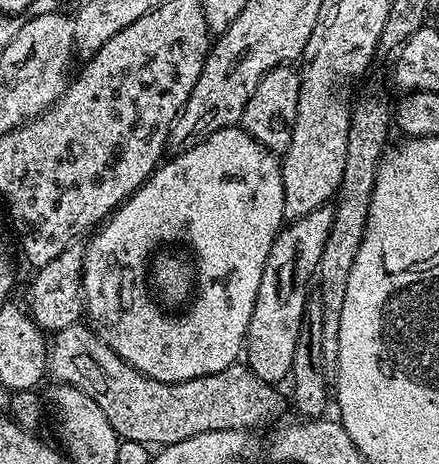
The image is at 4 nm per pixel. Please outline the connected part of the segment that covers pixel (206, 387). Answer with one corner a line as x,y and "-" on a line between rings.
81,322
52,333
47,344
47,372
50,377
54,376
54,381
77,387
83,394
87,394
103,410
104,417
121,440
143,442
150,446
183,442
183,438
191,438
195,434
211,430
253,430
256,424
265,424
268,420
275,419
284,410
285,404
287,408
286,393
284,396
277,392
281,390
263,382
241,362
203,378
191,378
174,384
153,380
123,362
123,358
116,356
92,328

